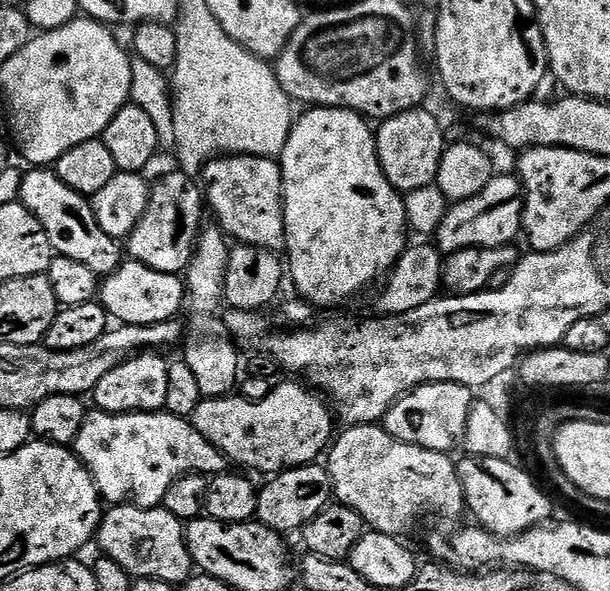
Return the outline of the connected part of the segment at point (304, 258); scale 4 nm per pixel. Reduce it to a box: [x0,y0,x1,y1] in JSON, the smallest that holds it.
[278,106,410,309]

